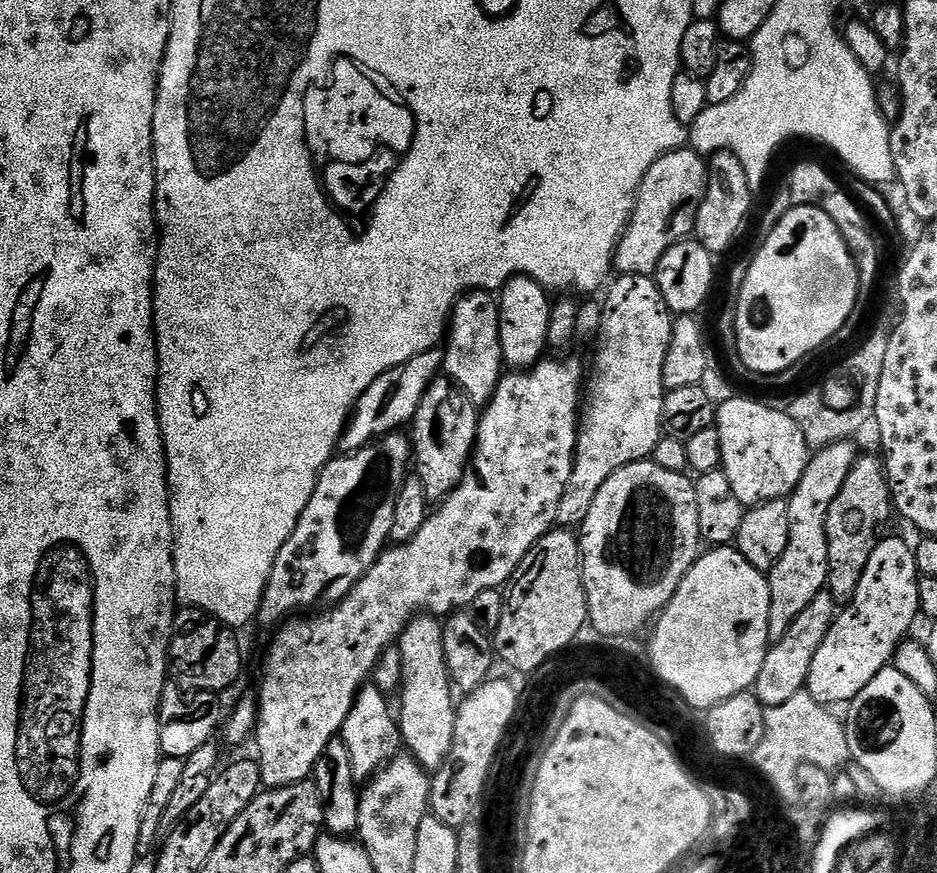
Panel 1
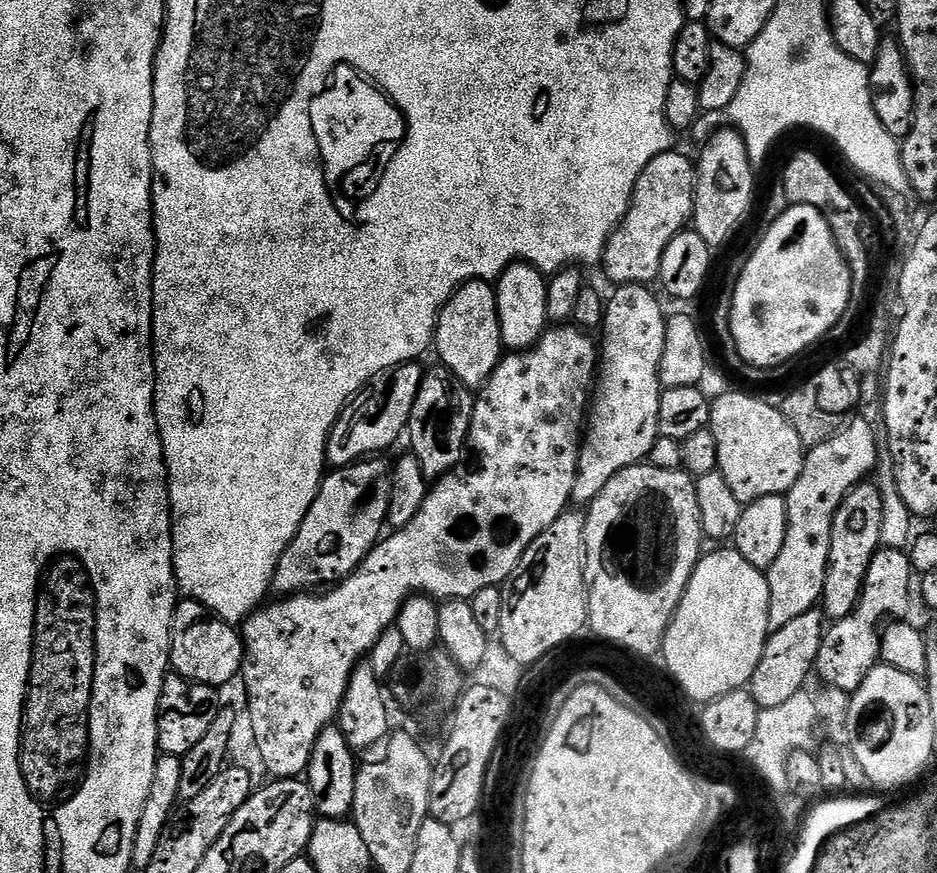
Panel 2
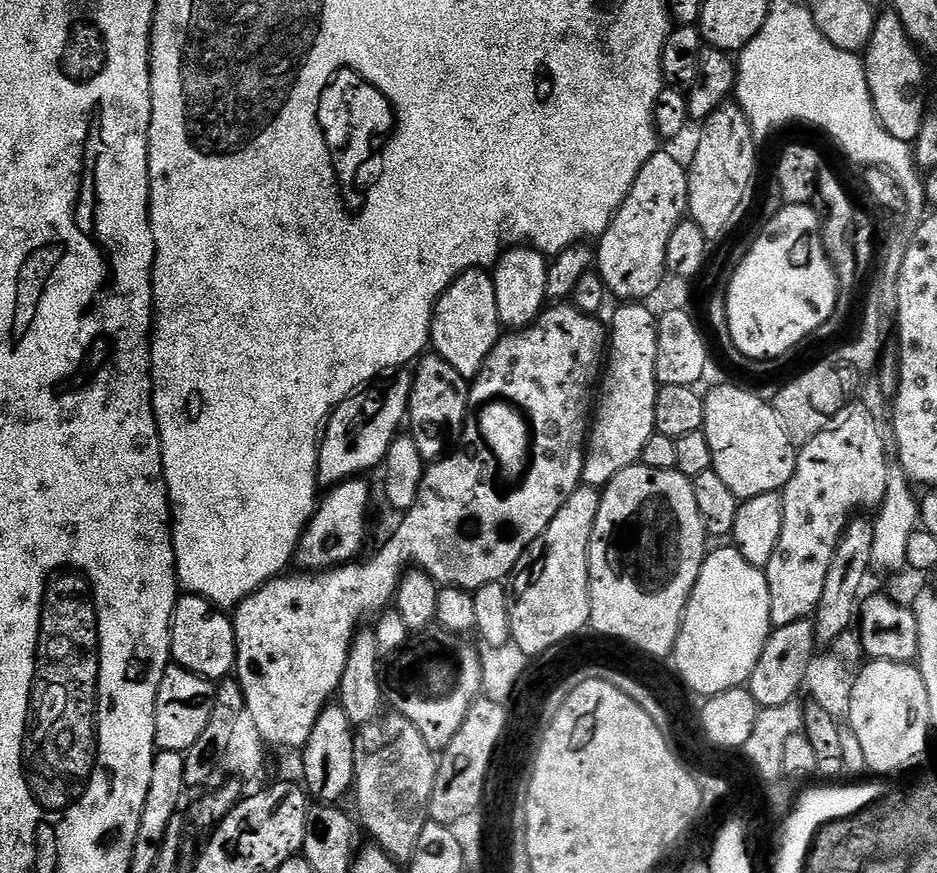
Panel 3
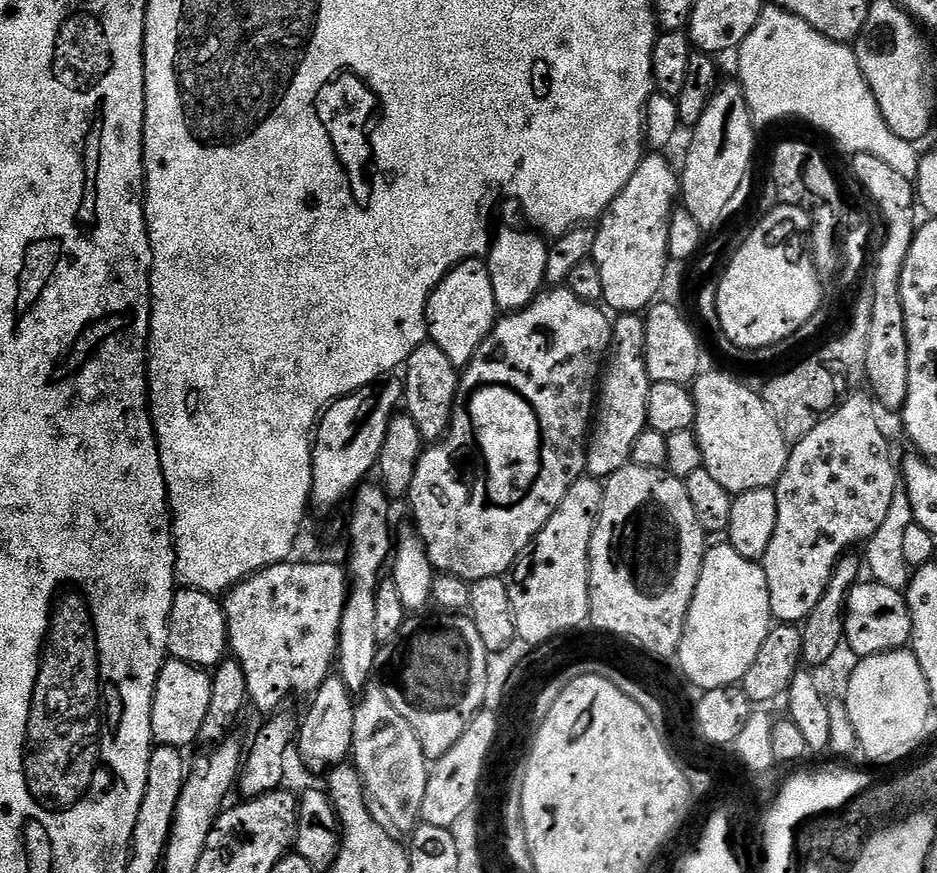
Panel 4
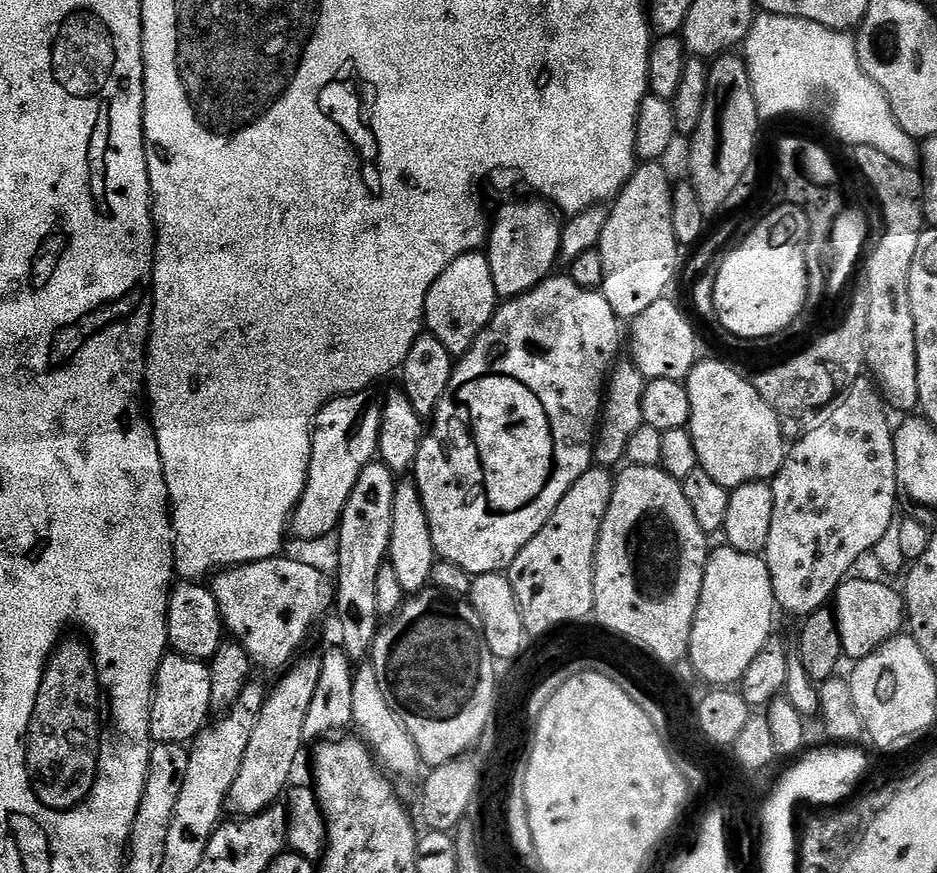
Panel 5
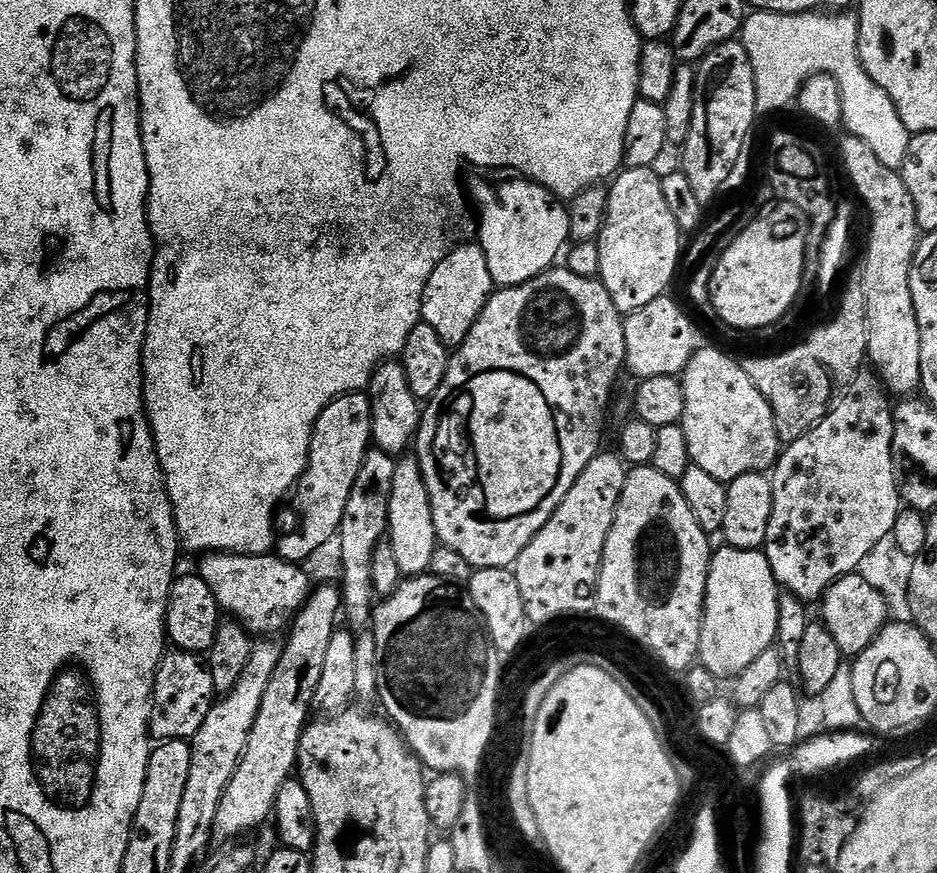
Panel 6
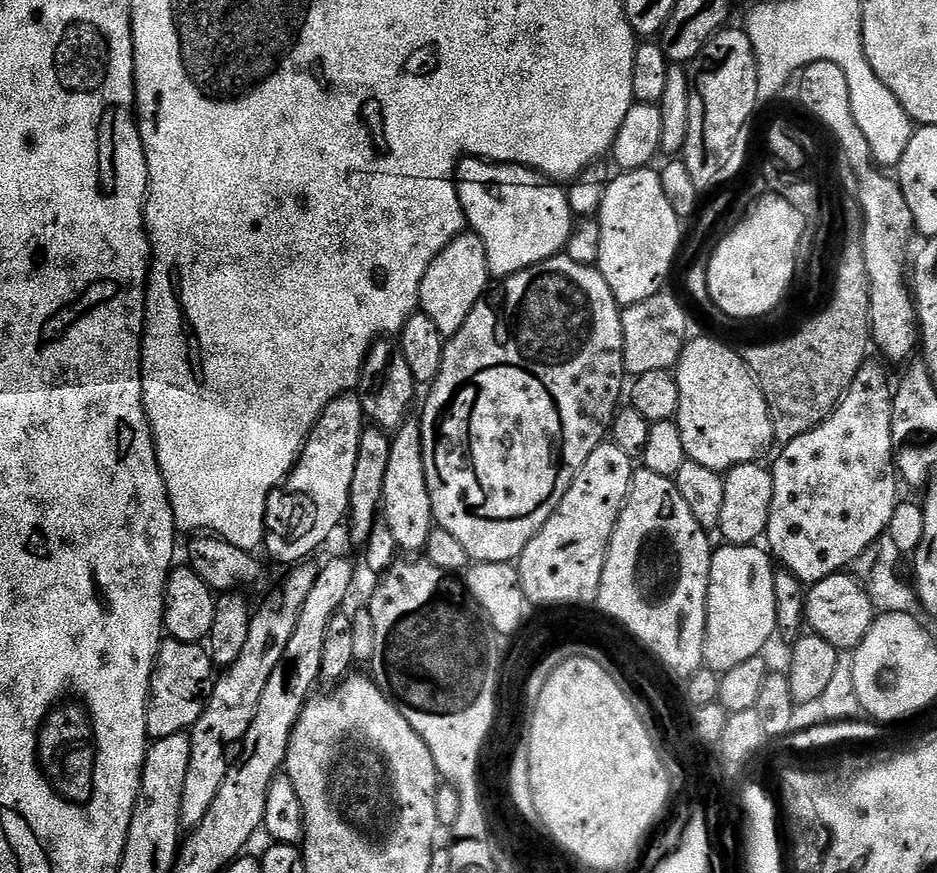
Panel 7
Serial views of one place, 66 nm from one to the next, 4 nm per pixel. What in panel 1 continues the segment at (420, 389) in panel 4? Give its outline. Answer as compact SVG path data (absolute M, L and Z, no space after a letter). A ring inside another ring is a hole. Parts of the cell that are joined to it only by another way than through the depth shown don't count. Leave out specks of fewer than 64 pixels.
M438 378L428 387L422 402L418 406L416 416L410 425L410 439L414 457L414 472L419 476L422 486L426 486L429 501L444 500L453 490L464 481L470 471L476 451L476 432L480 429L480 416L477 405L464 391L456 387L447 378Z

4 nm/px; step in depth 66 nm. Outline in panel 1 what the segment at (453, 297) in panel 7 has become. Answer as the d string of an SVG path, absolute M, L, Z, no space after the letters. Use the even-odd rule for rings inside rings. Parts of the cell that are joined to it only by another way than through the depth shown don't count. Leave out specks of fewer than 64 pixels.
M468 292L454 306L446 333L443 371L477 406L487 406L506 363L499 340L500 305L491 292Z

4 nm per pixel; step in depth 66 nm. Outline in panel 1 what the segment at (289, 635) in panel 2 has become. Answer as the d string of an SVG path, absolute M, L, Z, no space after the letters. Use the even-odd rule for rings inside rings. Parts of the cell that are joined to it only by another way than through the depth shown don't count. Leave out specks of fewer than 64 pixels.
M544 358L527 370L512 370L501 375L500 384L494 390L492 401L483 409L480 416L480 429L476 432L474 470L469 471L464 481L451 494L444 500L439 501L437 508L440 509L437 512L435 509L429 515L428 521L422 526L422 530L418 530L418 534L414 534L414 538L408 544L385 547L380 557L374 562L374 566L370 566L368 573L352 587L346 599L340 601L331 610L325 611L328 612L325 616L312 616L309 620L292 618L296 620L290 621L288 625L285 623L275 633L277 636L273 638L272 645L269 646L268 653L264 656L264 677L260 680L260 692L258 691L258 723L254 733L254 745L256 744L257 752L255 755L258 757L260 765L260 783L265 789L285 788L291 784L307 780L315 773L318 758L322 758L326 746L330 746L330 742L339 737L342 726L346 722L346 714L350 714L350 706L354 706L356 695L360 693L360 689L369 683L371 674L380 661L380 655L399 641L400 635L404 632L404 627L415 616L431 614L437 618L447 618L467 609L468 604L474 602L474 598L478 598L478 594L482 594L482 590L503 589L515 577L522 558L526 558L526 554L532 549L534 542L538 542L538 538L542 538L546 533L553 531L556 524L556 515L558 514L558 502L562 502L562 494L570 482L570 474L576 461L576 441L582 419L582 389L586 384L586 368L584 372L583 366L576 360L564 360L568 358L552 359L556 360Z

